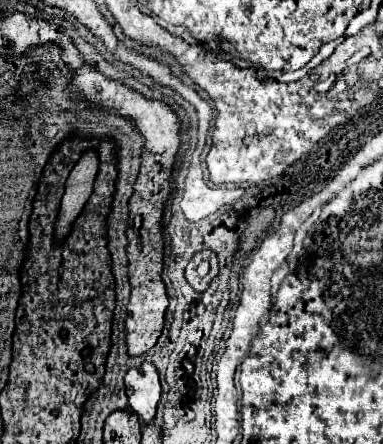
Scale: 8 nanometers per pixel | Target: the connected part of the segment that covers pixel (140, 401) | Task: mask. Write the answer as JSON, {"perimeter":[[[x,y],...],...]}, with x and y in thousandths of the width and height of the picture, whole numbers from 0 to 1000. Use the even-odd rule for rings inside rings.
{"perimeter":[[[373,815],[363,829],[342,829],[326,847],[332,892],[342,923],[373,955],[394,955],[410,932],[410,905],[420,896],[420,865],[410,829],[394,815]]]}

